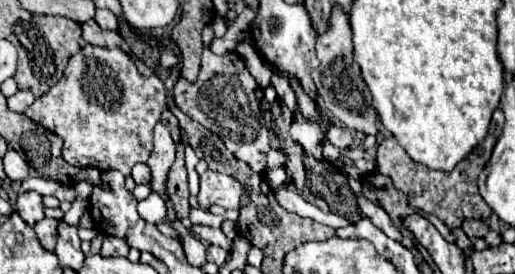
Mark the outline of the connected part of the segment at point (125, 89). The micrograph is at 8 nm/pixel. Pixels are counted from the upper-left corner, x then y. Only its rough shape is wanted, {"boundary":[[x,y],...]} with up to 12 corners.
{"boundary":[[85,45],[25,115],[67,165],[129,177],[165,85]]}

